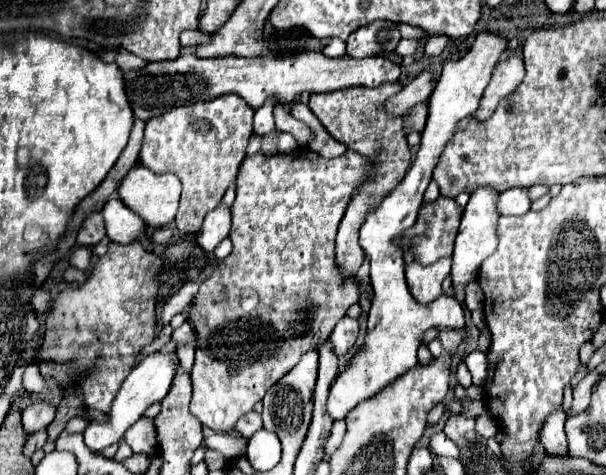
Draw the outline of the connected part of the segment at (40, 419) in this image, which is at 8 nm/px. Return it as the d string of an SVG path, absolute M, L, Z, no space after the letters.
M35 400L31 406L27 406L23 410L23 428L27 434L35 434L39 430L45 430L53 418L55 418L55 406L43 402L43 400Z

